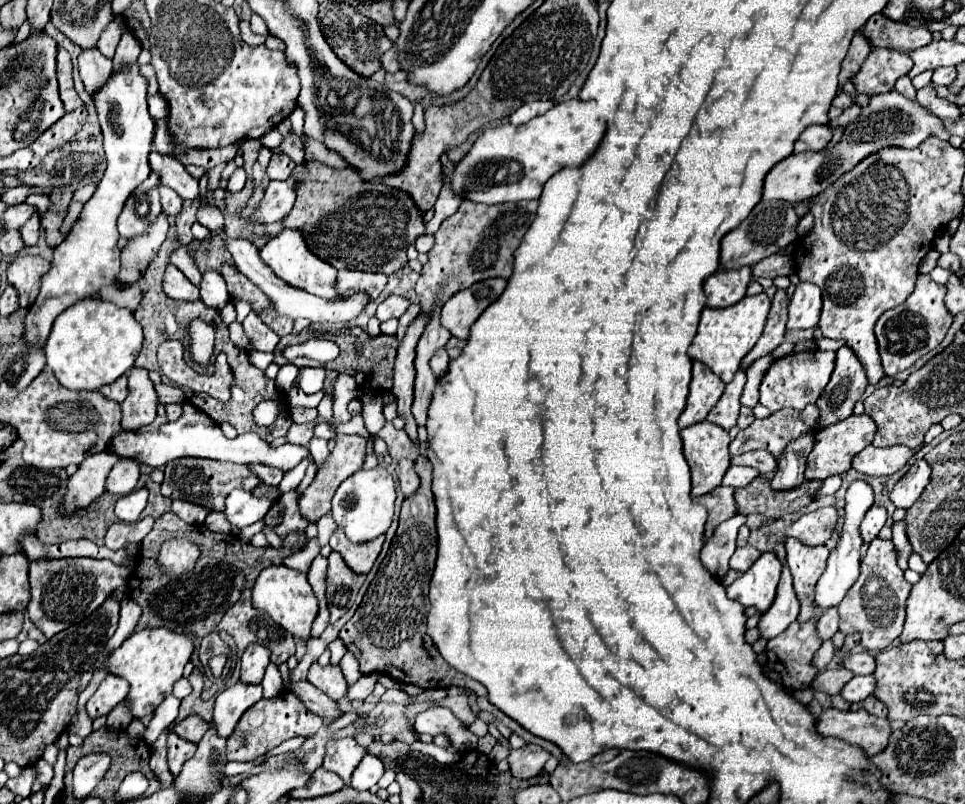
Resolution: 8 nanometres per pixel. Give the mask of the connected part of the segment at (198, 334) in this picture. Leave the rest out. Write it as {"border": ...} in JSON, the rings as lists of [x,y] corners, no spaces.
{"border":[[[195,319],[189,327],[191,331],[191,355],[197,363],[201,365],[209,365],[211,353],[213,353],[213,343],[215,343],[215,331],[211,325],[203,323],[201,319]]]}

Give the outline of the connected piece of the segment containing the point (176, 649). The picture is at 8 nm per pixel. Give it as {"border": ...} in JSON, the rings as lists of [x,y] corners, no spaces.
{"border":[[[155,627],[155,629],[141,629],[133,633],[109,659],[109,671],[115,675],[123,675],[131,689],[129,689],[129,703],[133,717],[141,719],[145,715],[151,715],[155,707],[173,691],[173,683],[183,675],[183,667],[189,661],[193,649],[195,649],[195,635],[191,633],[175,633],[167,627]]]}

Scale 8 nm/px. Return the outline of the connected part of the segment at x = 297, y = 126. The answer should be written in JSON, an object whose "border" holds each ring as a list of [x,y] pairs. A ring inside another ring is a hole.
{"border":[[[297,106],[292,113],[289,115],[289,120],[291,121],[293,130],[297,133],[297,135],[303,135],[303,124],[304,124],[304,112],[303,110]]]}

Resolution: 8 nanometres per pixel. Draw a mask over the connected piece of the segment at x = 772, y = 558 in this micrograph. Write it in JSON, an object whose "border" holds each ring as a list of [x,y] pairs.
{"border":[[[765,551],[741,577],[727,587],[727,595],[745,607],[757,607],[763,613],[775,599],[781,569],[783,563],[779,557],[773,551]]]}

